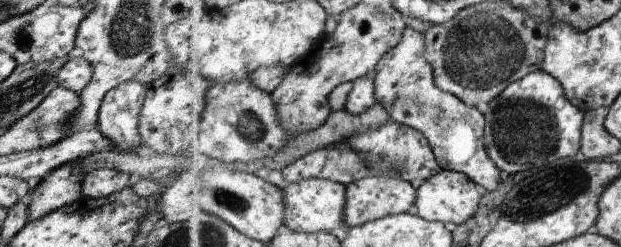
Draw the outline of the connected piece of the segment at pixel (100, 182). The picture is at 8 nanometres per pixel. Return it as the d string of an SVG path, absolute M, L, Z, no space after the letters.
M96 168L84 175L81 181L81 195L92 199L105 199L131 184L134 176L126 172Z

